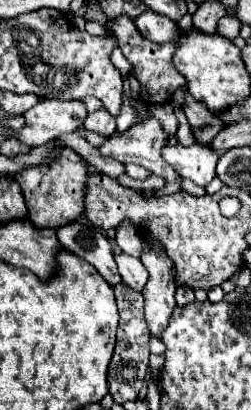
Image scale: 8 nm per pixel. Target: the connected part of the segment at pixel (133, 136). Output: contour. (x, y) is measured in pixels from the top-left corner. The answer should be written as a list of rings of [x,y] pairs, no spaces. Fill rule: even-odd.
[[[147,119],[143,123],[133,125],[131,129],[123,131],[123,133],[115,131],[113,135],[109,135],[105,139],[105,143],[99,147],[99,153],[103,157],[113,157],[113,159],[117,159],[121,163],[137,163],[137,165],[143,165],[145,169],[153,171],[155,175],[165,177],[165,189],[155,192],[154,196],[164,195],[165,193],[177,193],[177,191],[181,191],[181,177],[165,161],[159,161],[159,153],[161,153],[161,147],[165,145],[165,139],[167,137],[169,135],[161,129],[161,123],[157,119]]]

